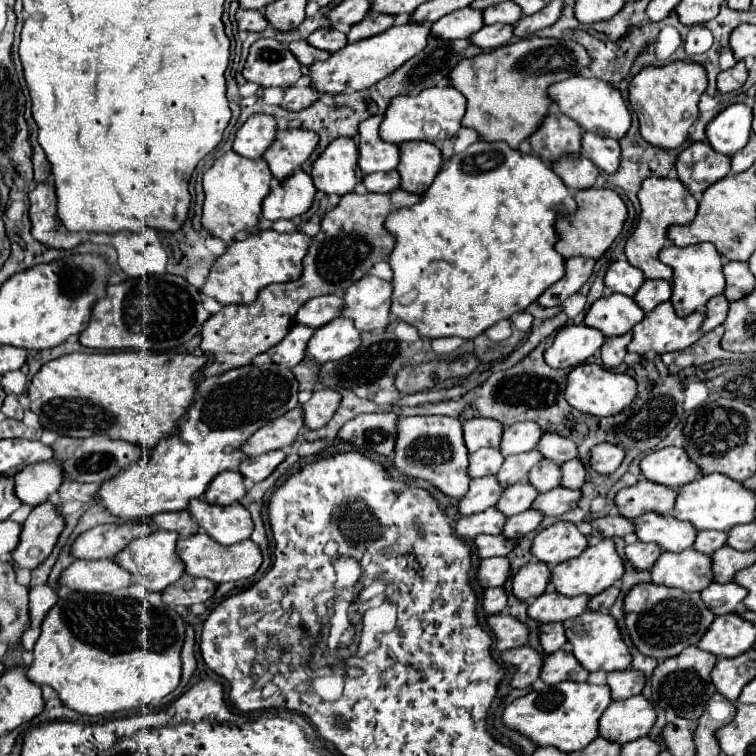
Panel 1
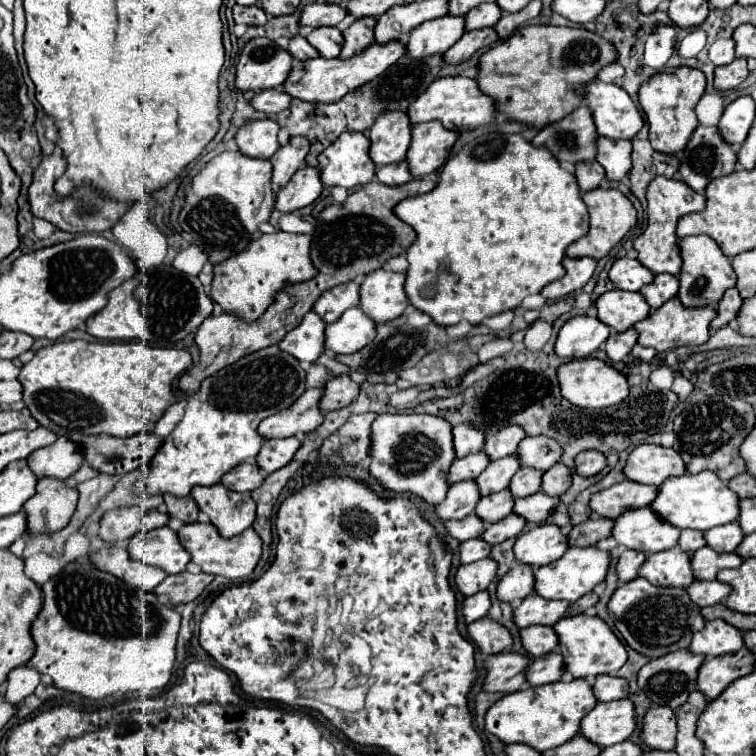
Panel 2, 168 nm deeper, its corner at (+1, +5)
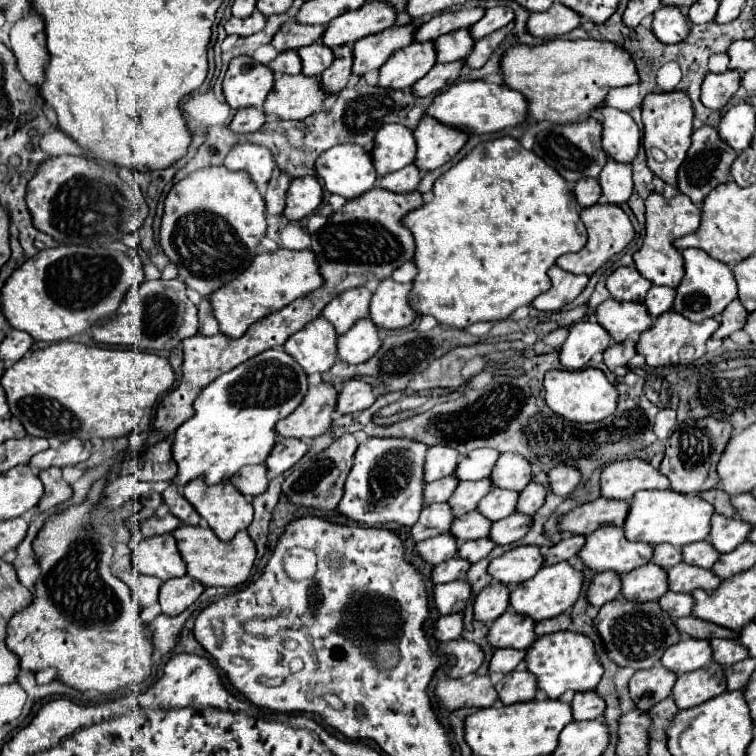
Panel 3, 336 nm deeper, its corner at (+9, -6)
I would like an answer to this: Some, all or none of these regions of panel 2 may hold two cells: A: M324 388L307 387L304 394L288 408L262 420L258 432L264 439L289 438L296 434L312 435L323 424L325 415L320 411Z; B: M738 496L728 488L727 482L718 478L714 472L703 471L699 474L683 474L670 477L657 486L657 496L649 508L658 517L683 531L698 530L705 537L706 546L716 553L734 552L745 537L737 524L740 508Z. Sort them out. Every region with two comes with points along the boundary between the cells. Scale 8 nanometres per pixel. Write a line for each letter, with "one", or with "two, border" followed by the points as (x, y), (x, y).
A: one
B: two, border (736, 521), (710, 527), (702, 532)

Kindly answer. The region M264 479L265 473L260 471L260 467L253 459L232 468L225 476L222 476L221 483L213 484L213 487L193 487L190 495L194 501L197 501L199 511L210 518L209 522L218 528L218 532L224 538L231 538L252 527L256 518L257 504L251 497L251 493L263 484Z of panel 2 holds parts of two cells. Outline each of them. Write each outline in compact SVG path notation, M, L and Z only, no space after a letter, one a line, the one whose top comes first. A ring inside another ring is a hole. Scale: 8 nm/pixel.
M253 459L232 468L225 476L222 476L221 484L229 490L245 494L252 493L255 488L263 484L264 479L265 473L260 471L260 467Z
M218 483L213 487L193 487L190 495L224 538L244 532L256 518L257 504L251 493L240 494Z

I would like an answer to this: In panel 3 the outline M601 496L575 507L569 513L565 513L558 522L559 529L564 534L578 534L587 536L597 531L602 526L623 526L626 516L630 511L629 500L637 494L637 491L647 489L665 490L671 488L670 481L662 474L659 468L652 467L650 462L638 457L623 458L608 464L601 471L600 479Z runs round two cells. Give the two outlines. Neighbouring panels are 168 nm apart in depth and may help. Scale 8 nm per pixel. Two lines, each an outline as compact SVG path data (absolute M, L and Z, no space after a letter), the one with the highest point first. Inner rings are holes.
M638 457L623 458L605 466L599 485L602 497L627 502L637 491L671 488L668 477L659 468Z
M599 496L565 513L558 522L564 534L587 536L602 526L623 526L630 511L626 500L610 499Z

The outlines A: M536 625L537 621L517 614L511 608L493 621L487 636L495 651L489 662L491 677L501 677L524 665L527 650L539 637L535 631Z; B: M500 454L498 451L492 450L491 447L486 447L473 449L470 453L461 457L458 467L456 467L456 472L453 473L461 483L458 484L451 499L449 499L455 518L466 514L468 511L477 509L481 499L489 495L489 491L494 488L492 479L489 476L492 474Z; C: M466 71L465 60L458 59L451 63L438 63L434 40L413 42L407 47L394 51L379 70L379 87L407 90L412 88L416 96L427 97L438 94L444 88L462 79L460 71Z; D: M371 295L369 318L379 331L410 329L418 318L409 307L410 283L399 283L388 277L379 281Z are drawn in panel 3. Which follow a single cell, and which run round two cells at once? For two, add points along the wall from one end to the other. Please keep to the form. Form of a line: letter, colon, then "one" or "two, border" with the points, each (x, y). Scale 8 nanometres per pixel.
A: two, border (494, 650), (502, 647), (526, 650)
B: two, border (488, 478), (474, 480), (460, 481)
C: two, border (437, 62), (423, 75), (410, 87)
D: one

